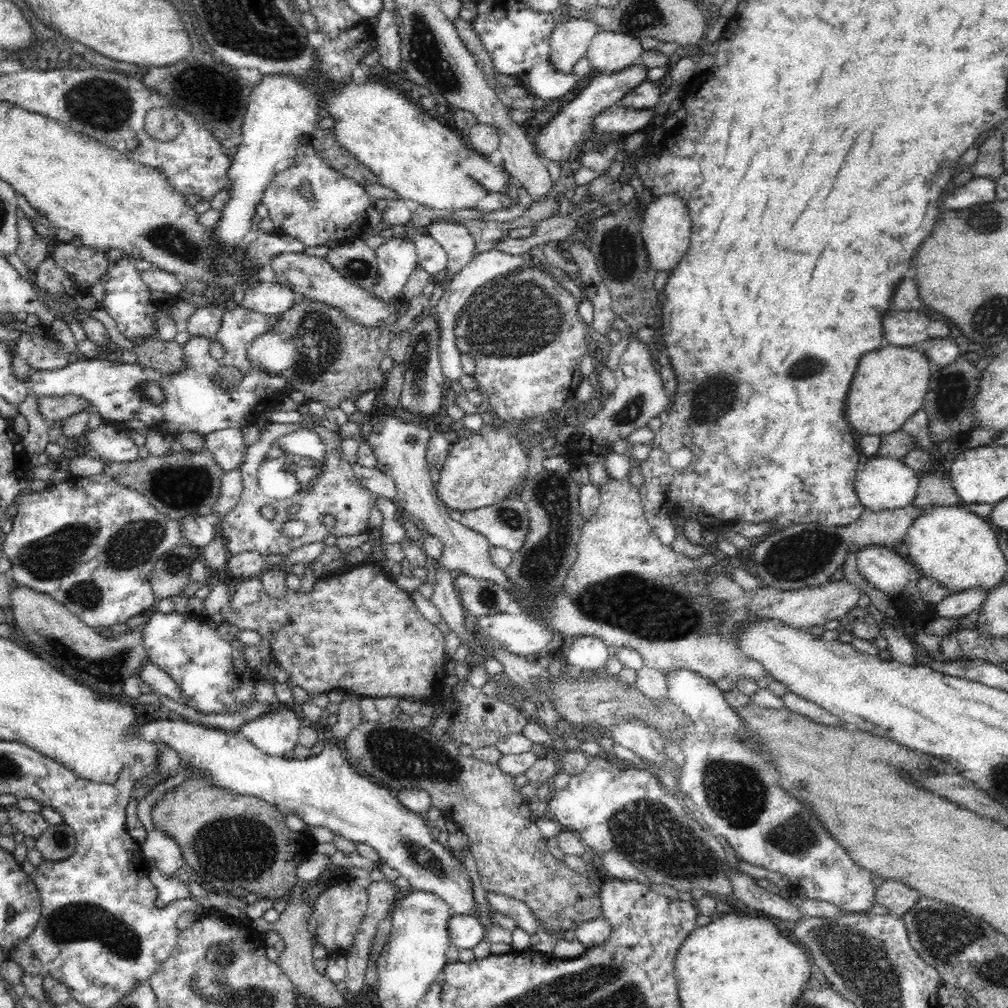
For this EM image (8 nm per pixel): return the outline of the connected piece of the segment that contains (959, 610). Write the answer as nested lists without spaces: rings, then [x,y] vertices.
[[[968,588],[968,590],[954,592],[935,606],[936,616],[963,618],[979,609],[986,600],[987,594],[988,590],[981,590],[981,588]]]

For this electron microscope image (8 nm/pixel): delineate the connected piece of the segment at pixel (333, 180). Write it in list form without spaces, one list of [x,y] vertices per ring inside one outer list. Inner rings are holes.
[[[302,144],[298,146],[292,166],[276,174],[264,190],[261,203],[268,209],[277,234],[298,238],[304,246],[322,246],[329,240],[351,242],[358,239],[365,227],[364,217],[372,200],[364,187],[328,166],[312,144]],[[302,182],[310,185],[309,199],[298,191]]]

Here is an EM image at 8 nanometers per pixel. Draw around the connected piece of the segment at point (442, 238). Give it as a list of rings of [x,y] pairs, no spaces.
[[[436,221],[423,228],[439,242],[447,254],[446,278],[451,279],[475,256],[475,242],[470,231],[454,221]]]

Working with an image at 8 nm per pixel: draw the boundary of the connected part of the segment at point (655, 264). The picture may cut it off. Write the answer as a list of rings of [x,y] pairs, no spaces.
[[[660,194],[652,198],[647,208],[639,209],[643,217],[641,235],[651,268],[666,272],[676,268],[676,262],[680,262],[680,258],[686,254],[691,243],[692,219],[687,202],[684,202],[678,194]]]

